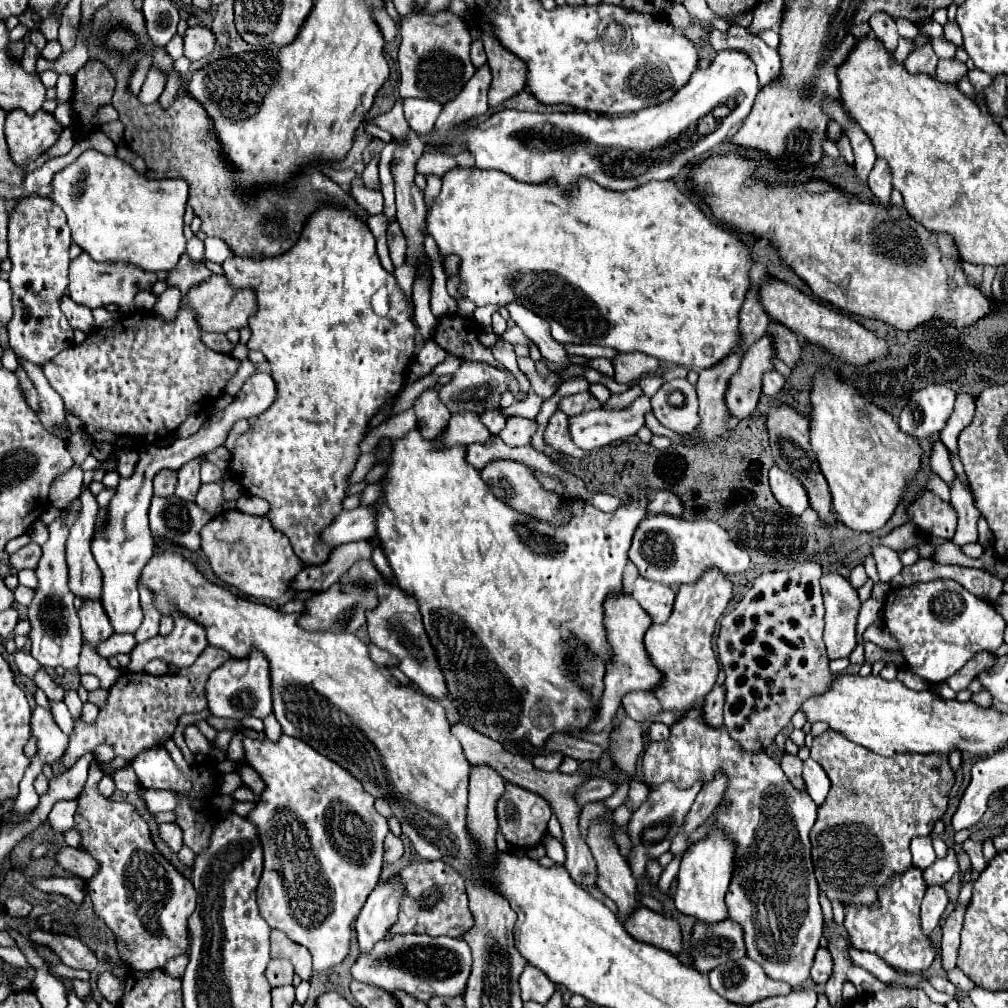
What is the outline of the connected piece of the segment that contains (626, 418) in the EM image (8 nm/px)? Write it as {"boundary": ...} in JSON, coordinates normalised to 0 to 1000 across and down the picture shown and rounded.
{"boundary":[[[635,393],[621,407],[585,407],[565,415],[565,431],[577,446],[603,442],[611,437],[622,436],[639,423],[639,413],[645,409],[645,395]]]}

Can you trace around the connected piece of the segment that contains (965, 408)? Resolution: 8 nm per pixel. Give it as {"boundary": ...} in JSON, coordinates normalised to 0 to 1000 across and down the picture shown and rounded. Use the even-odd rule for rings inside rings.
{"boundary":[[[952,391],[948,395],[948,403],[946,403],[946,409],[944,413],[940,415],[937,427],[933,429],[933,437],[938,440],[938,444],[942,448],[948,448],[948,437],[950,437],[950,431],[962,421],[966,413],[966,393],[962,391]]]}

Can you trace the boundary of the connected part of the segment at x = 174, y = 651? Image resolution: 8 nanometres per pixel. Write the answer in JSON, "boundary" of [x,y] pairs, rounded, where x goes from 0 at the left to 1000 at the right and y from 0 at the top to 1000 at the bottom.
{"boundary":[[[171,611],[173,625],[167,631],[155,631],[147,637],[137,639],[129,647],[129,667],[141,667],[149,655],[161,655],[165,659],[173,659],[175,663],[187,663],[206,641],[202,625],[190,617],[183,615],[183,611]]]}

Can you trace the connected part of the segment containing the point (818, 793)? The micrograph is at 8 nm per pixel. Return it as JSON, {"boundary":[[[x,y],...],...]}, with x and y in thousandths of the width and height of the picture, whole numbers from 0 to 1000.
{"boundary":[[[802,752],[798,756],[798,768],[796,768],[796,772],[798,772],[798,778],[800,778],[800,786],[806,790],[806,794],[812,800],[815,800],[815,796],[819,794],[819,788],[823,784],[823,774],[821,774],[817,762],[810,754]]]}

